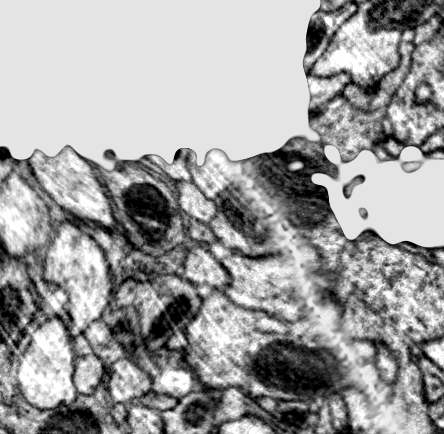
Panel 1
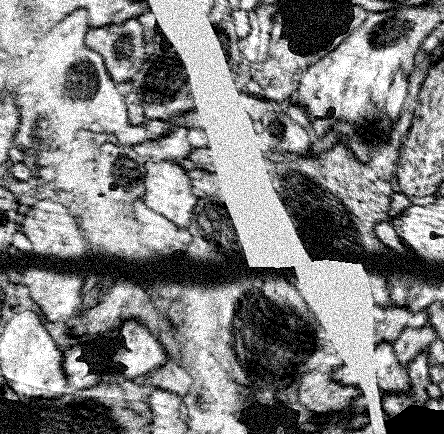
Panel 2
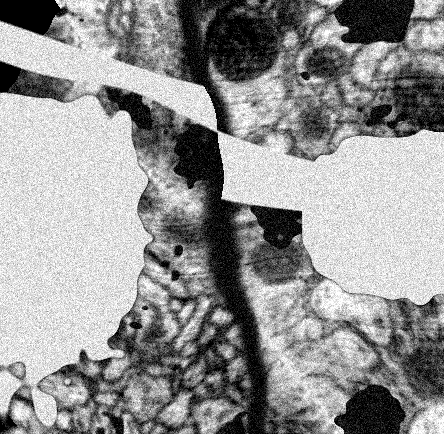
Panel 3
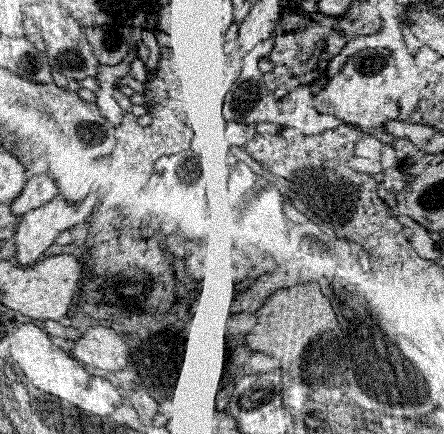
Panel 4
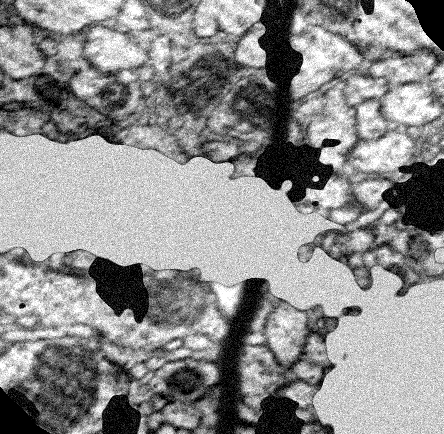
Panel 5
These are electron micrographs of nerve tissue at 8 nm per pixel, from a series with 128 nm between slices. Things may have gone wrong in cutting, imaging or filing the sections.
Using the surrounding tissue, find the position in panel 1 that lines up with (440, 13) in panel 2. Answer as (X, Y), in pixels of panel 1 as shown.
(420, 3)

